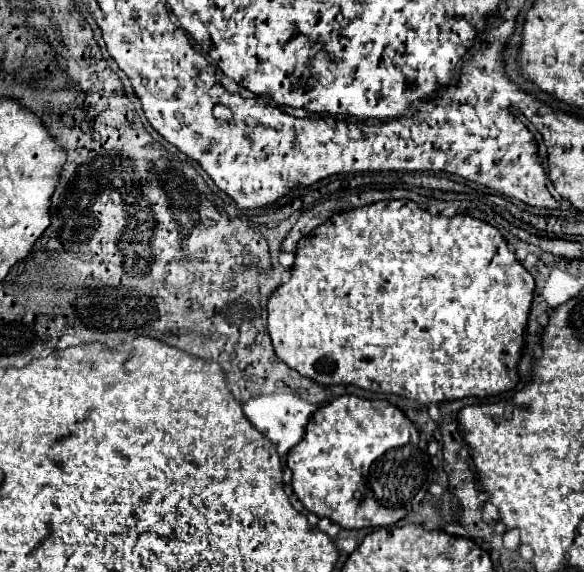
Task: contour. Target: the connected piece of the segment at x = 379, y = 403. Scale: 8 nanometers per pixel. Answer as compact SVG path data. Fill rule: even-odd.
M345 394L321 406L311 416L303 440L289 450L287 466L293 472L293 492L309 512L319 518L329 518L341 528L359 530L365 526L393 526L423 500L433 474L425 450L427 442L421 440L413 422L397 406L387 400L363 400ZM357 492L361 498L355 496Z

